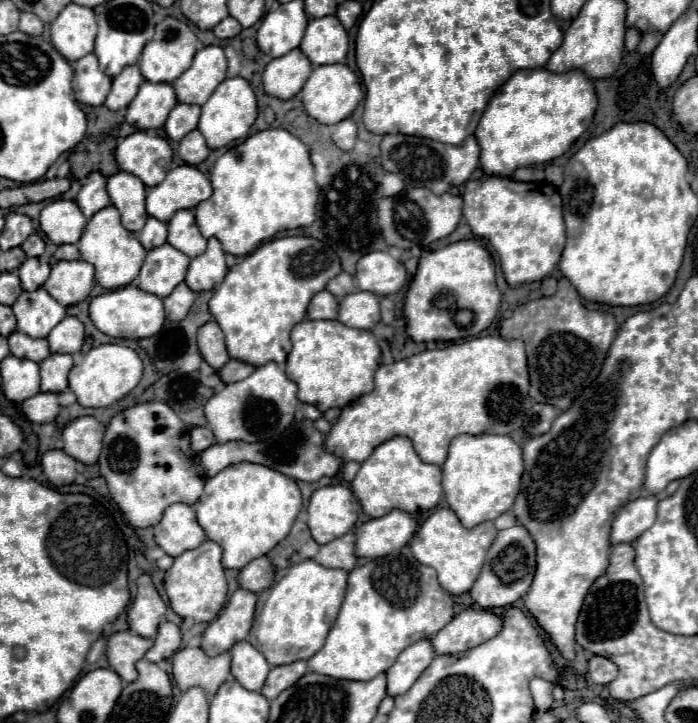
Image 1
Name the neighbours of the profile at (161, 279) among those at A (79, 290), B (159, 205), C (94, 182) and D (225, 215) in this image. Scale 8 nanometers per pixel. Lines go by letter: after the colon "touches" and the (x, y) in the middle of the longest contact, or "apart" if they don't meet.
A: apart
B: apart
C: apart
D: apart

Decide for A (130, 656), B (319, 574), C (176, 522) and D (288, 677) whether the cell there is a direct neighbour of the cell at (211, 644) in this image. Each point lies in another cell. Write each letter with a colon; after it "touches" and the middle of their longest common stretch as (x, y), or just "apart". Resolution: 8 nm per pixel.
A: apart
B: touches (251, 623)
C: apart
D: apart

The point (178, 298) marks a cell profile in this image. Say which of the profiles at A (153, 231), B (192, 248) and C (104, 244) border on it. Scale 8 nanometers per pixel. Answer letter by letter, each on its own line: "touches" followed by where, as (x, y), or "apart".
A: apart
B: apart
C: apart

